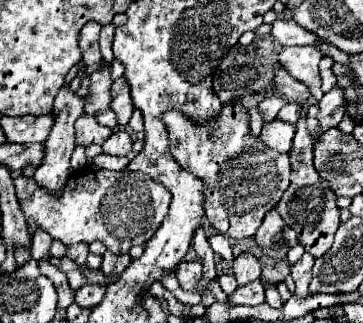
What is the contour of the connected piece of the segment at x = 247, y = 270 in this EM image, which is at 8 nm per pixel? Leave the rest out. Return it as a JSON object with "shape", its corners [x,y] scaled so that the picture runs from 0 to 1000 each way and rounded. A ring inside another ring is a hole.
{"shape":[[[661,783],[650,802],[645,802],[645,858],[656,864],[656,882],[678,882],[689,870],[705,870],[716,864],[716,814],[711,802],[694,789],[694,783]]]}

